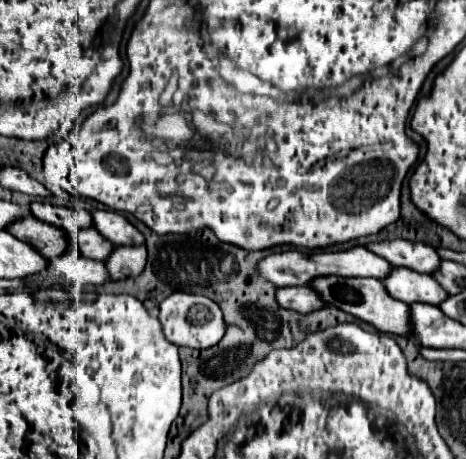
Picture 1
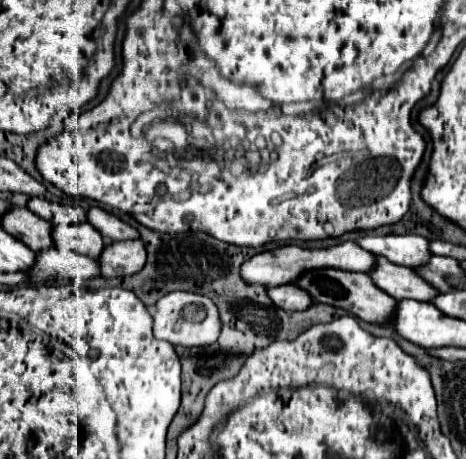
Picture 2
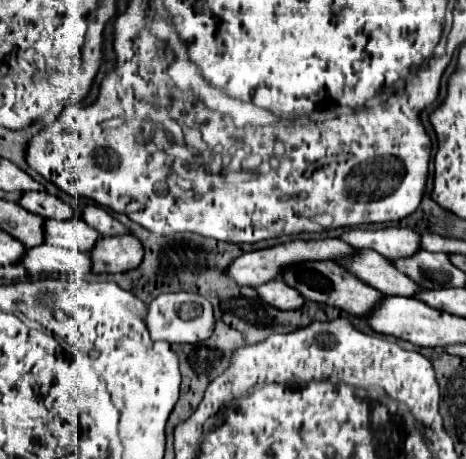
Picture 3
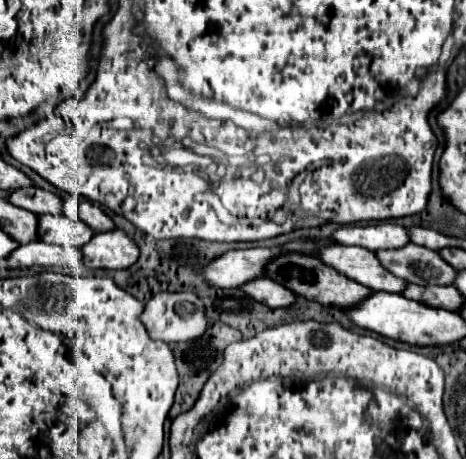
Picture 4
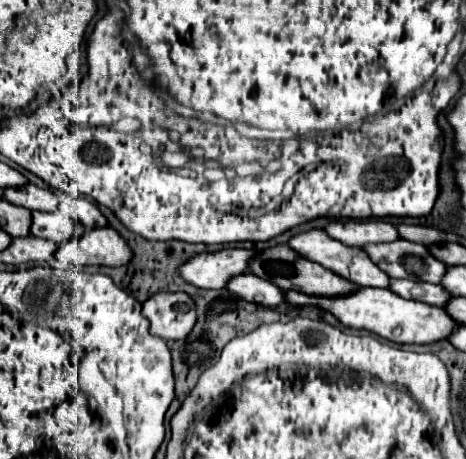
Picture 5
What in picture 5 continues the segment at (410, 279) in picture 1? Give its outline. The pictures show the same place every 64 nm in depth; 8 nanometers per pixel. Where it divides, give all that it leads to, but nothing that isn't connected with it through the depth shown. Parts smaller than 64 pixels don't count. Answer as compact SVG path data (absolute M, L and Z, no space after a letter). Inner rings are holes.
M308 230L308 232L302 232L298 236L294 236L290 242L288 242L298 254L304 254L306 258L322 264L324 268L340 274L342 278L358 284L358 286L372 286L372 288L390 288L390 276L384 274L370 258L368 254L362 250L362 248L354 248L354 246L346 246L346 244L340 244L338 240L332 240L330 236L326 236L324 230Z

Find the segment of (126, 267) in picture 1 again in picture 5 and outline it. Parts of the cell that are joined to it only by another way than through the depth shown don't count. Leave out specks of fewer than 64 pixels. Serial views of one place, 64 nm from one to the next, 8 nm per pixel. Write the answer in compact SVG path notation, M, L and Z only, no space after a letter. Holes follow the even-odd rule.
M106 226L86 230L80 240L68 240L56 252L56 260L80 256L80 266L124 266L132 260L132 250L120 234Z

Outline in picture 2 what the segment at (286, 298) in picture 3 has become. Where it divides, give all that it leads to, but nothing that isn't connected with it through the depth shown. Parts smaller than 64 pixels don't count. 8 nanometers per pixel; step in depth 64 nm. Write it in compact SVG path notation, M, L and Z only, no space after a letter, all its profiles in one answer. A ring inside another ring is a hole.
M286 284L286 286L276 286L276 288L268 288L268 296L272 298L272 302L282 308L282 310L306 310L312 306L312 296L308 292L304 292L300 286L296 284Z

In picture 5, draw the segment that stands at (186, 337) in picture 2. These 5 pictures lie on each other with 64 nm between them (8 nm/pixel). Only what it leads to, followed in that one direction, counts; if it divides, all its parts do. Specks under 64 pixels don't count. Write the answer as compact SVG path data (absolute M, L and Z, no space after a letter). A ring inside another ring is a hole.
M158 292L156 296L144 302L142 314L150 322L150 334L160 336L164 340L182 340L196 326L196 302L186 292Z

